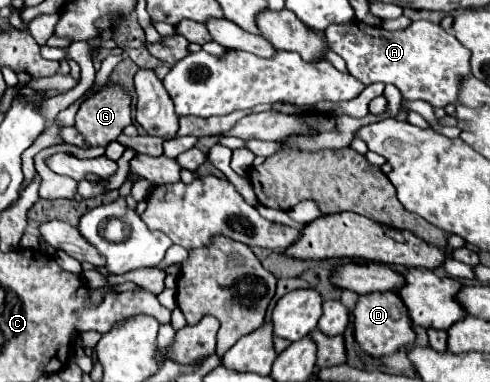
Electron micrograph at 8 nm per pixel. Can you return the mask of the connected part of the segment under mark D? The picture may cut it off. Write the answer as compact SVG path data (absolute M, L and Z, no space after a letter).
M387 291L387 293L359 295L359 301L353 309L353 317L355 317L355 339L361 345L361 349L369 353L371 357L381 359L381 357L397 353L399 349L415 345L417 335L413 331L409 311L397 293Z

